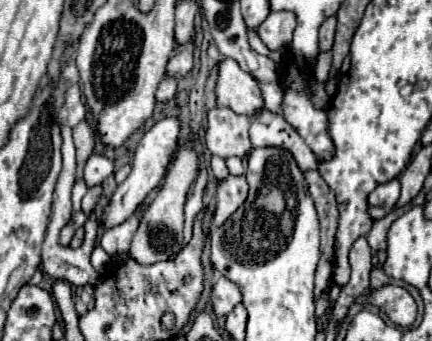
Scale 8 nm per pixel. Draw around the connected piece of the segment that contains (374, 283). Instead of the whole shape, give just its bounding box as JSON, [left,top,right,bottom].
[370,268,412,290]

